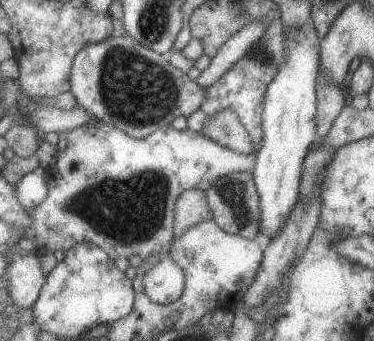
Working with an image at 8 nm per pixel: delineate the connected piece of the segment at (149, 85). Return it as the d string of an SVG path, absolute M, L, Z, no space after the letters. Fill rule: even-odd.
M127 34L111 36L97 44L87 44L75 57L71 73L72 91L79 105L87 108L99 121L119 128L129 136L142 139L151 136L155 130L170 126L178 116L187 119L195 110L202 108L207 100L207 89L201 88L196 80L191 80L183 70L174 65L168 55L155 52L152 48L139 44L139 41Z

